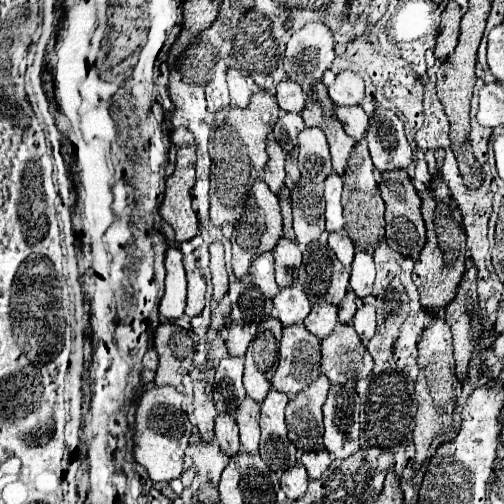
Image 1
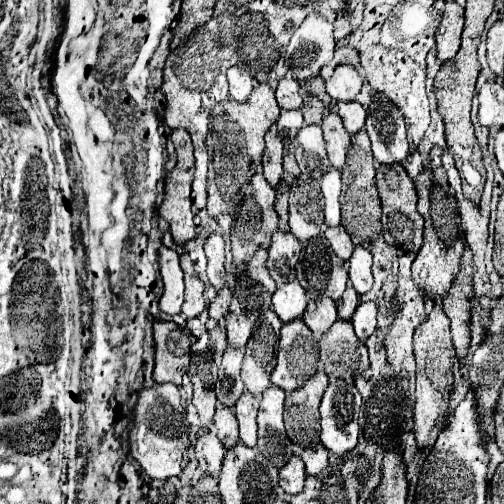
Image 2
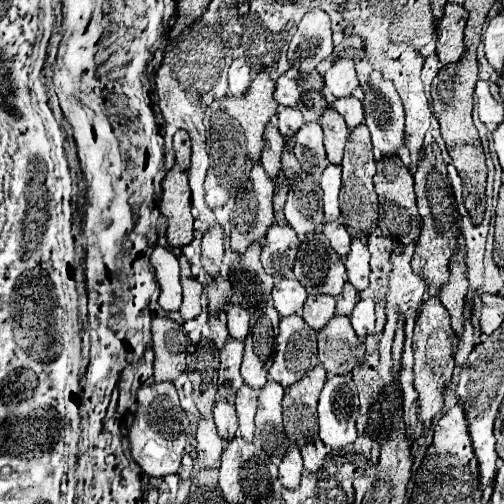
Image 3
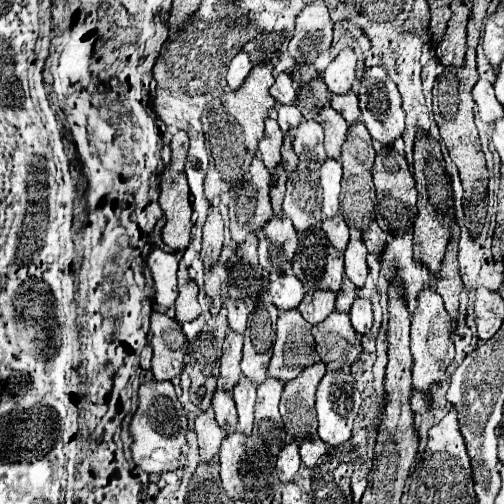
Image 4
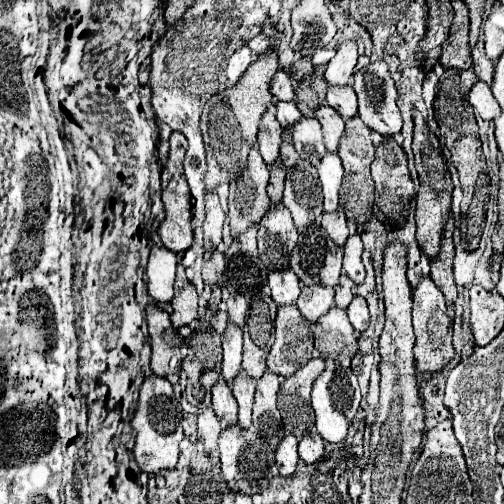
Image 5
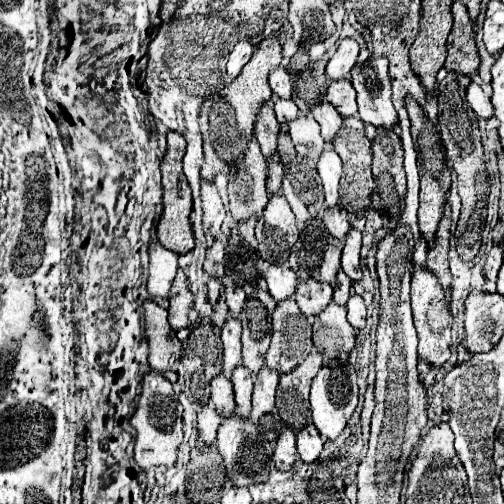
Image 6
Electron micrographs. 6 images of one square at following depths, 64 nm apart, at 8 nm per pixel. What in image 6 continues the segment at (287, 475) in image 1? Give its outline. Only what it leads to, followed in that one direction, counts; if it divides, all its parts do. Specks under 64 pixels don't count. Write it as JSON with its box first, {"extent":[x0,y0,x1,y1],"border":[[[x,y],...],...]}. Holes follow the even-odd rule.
{"extent":[274,428,296,472],"border":[[[286,428],[278,442],[276,442],[276,450],[274,450],[274,462],[276,462],[276,468],[282,470],[282,472],[290,472],[292,470],[292,464],[296,460],[296,438],[294,438],[294,432],[290,428]]]}

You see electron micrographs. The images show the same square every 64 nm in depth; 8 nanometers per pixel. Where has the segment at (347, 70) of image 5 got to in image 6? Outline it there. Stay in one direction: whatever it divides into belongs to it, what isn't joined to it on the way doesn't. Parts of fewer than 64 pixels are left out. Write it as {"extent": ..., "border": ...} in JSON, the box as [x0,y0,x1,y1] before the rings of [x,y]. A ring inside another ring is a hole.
{"extent":[326,40,358,82],"border":[[[342,40],[336,54],[330,58],[328,66],[326,66],[326,76],[330,82],[336,80],[348,80],[354,64],[358,58],[358,42],[356,40]]]}

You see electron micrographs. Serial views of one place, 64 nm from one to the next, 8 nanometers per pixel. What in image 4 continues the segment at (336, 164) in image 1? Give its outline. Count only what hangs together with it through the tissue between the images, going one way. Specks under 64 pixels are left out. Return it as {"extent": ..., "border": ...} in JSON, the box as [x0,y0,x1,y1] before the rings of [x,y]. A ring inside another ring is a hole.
{"extent":[318,106,348,160],"border":[[[324,106],[322,112],[318,114],[318,122],[324,128],[324,136],[326,136],[324,146],[328,158],[338,160],[342,154],[342,144],[346,140],[346,130],[348,130],[346,120],[332,106]]]}

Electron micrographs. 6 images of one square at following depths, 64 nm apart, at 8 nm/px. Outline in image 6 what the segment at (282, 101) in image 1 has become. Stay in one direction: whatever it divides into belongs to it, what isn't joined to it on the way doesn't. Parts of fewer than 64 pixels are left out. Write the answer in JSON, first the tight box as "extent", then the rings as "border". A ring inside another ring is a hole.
{"extent":[270,68,292,98],"border":[[[276,68],[270,74],[270,88],[280,98],[292,98],[292,82],[286,68]]]}

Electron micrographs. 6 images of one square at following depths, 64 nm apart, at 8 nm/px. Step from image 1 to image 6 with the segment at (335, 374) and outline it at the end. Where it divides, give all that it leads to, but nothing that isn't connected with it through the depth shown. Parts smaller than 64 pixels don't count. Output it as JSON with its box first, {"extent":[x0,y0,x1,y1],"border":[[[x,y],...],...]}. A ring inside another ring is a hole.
{"extent":[312,302,356,360],"border":[[[336,302],[324,308],[314,320],[312,338],[324,360],[348,360],[356,342],[356,332],[346,320],[346,308]]]}

